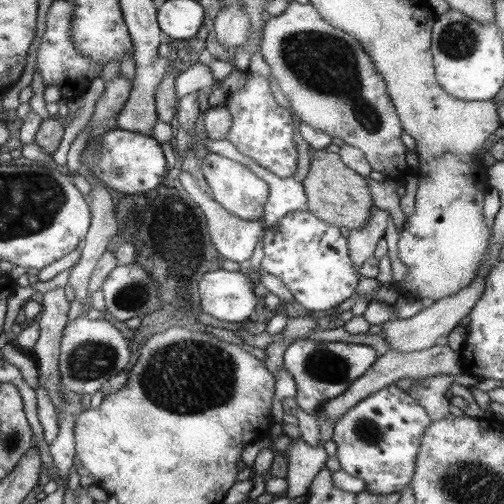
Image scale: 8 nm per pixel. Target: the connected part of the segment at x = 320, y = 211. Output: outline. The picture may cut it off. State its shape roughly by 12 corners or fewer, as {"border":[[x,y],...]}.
{"border":[[312,150],[305,210],[357,229],[369,219],[367,180],[337,154]]}

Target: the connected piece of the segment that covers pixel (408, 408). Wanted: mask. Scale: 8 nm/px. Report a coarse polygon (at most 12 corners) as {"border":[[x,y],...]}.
{"border":[[394,384],[334,424],[371,495],[410,487],[431,418]]}

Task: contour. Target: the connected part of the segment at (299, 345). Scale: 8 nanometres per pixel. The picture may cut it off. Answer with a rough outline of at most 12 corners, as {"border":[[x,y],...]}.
{"border":[[303,338],[285,349],[297,407],[316,416],[377,357],[365,344]]}

